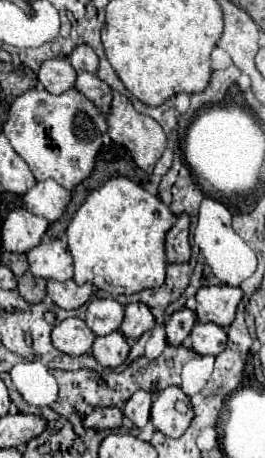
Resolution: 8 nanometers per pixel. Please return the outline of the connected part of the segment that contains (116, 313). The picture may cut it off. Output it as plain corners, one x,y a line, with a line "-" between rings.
114,298
92,300
86,310
86,324
96,336
116,332
124,320
124,306

